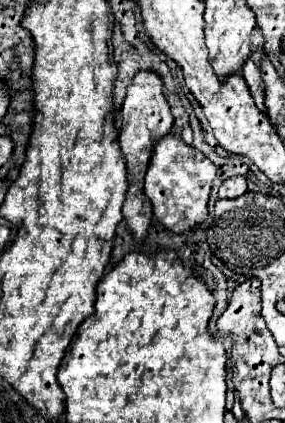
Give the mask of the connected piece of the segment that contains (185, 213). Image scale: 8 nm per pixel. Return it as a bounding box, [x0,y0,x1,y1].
[144,134,218,234]

